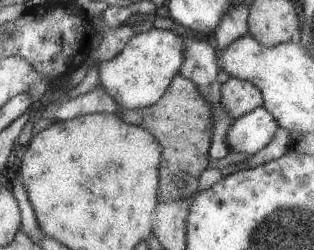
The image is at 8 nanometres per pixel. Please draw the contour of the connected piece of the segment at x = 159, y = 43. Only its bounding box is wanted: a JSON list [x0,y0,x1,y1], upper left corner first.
[98,27,183,109]

